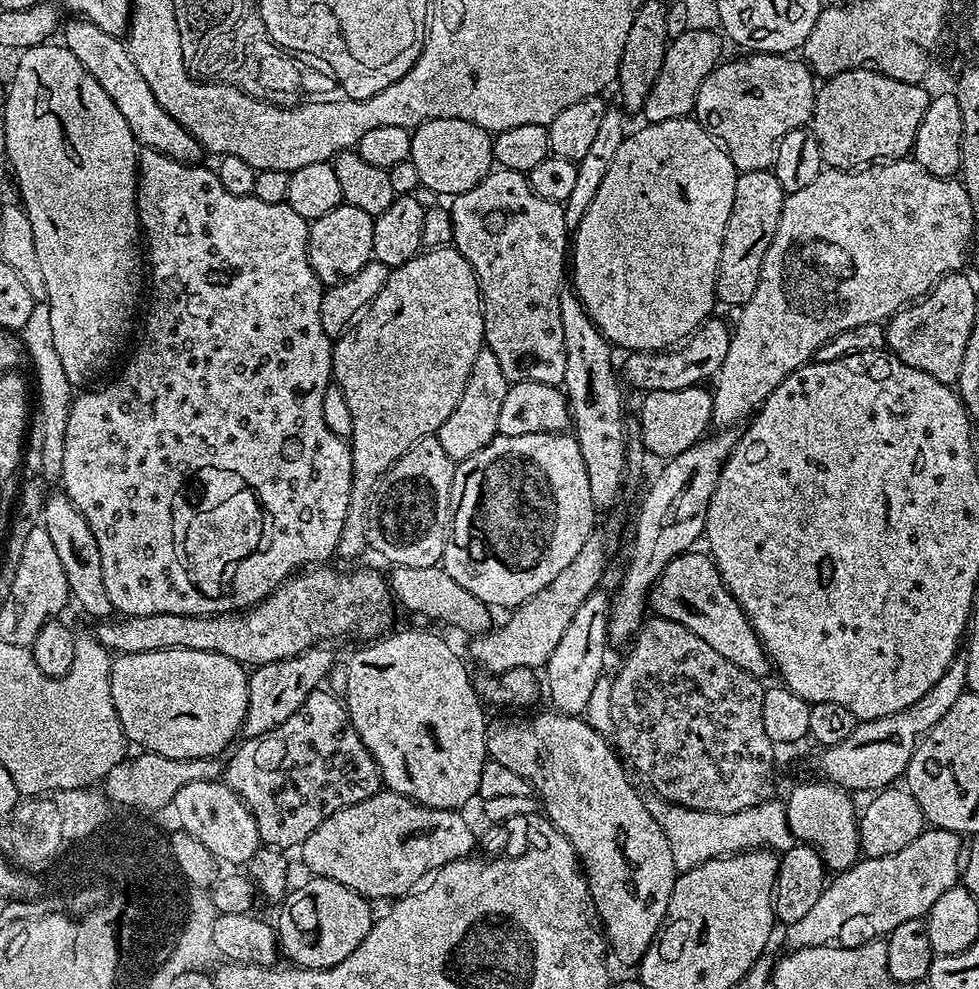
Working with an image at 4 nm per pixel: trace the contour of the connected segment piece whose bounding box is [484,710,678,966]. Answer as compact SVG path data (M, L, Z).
M555 710L540 712L533 720L496 720L493 724L491 721L487 725L484 734L484 746L487 755L491 759L497 760L502 766L506 766L507 769L512 770L515 774L521 775L522 778L532 782L539 799L542 801L543 811L545 813L548 811L546 813L547 819L572 843L577 856L580 857L582 871L588 878L588 889L592 895L596 913L600 915L600 923L604 929L606 944L610 949L611 955L613 957L616 955L624 964L639 965L640 959L653 947L656 933L659 932L660 925L664 922L664 916L668 912L670 894L674 890L674 882L678 873L674 866L674 858L670 854L670 842L666 842L666 834L662 830L662 826L656 821L656 817L653 816L651 807L647 803L644 805L643 798L636 793L635 786L628 781L628 776L624 773L625 765L622 763L617 749L603 735L600 735L588 723L587 719L581 718L579 715L565 715L563 712Z

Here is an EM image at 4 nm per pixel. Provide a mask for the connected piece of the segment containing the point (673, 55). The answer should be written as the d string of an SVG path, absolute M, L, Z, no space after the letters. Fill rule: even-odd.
M690 26L681 36L673 36L668 41L668 49L662 58L662 70L658 70L658 78L650 86L648 97L644 103L643 119L649 125L667 120L683 120L693 115L698 98L698 90L702 82L721 63L719 31L711 32L708 28Z

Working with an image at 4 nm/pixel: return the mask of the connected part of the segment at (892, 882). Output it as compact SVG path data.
M929 827L921 832L910 846L902 846L898 854L885 856L869 856L857 859L851 868L837 872L825 883L818 902L805 916L798 918L798 922L787 925L788 940L793 949L817 948L823 944L836 944L844 942L849 936L852 944L865 944L871 940L887 937L902 922L910 922L927 917L928 911L946 894L946 890L957 887L962 876L962 844L960 848L961 833L951 832L945 828Z

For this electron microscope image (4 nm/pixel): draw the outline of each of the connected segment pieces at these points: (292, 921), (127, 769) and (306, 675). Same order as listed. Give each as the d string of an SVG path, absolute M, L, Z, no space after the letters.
M317 876L308 878L305 884L300 884L291 889L285 895L280 908L280 921L275 921L274 927L278 933L278 944L284 952L289 956L293 965L301 968L329 968L338 962L342 962L342 958L346 958L350 954L354 954L354 950L366 934L372 928L374 923L374 915L370 910L371 903L365 898L357 894L354 890L350 890L346 886L342 886L338 882L328 880L325 876Z
M143 751L134 760L125 758L116 763L104 777L102 790L124 802L138 802L144 812L160 810L171 805L174 794L187 782L217 780L225 773L225 759L208 756L206 759L178 760L158 755L157 752Z
M317 646L308 648L296 656L291 656L290 659L275 660L272 663L257 665L249 673L247 716L244 719L244 727L242 729L243 735L247 739L255 739L257 736L284 723L302 705L310 693L317 691L321 687L319 685L320 682L327 676L334 662L333 654L326 648L329 647Z

